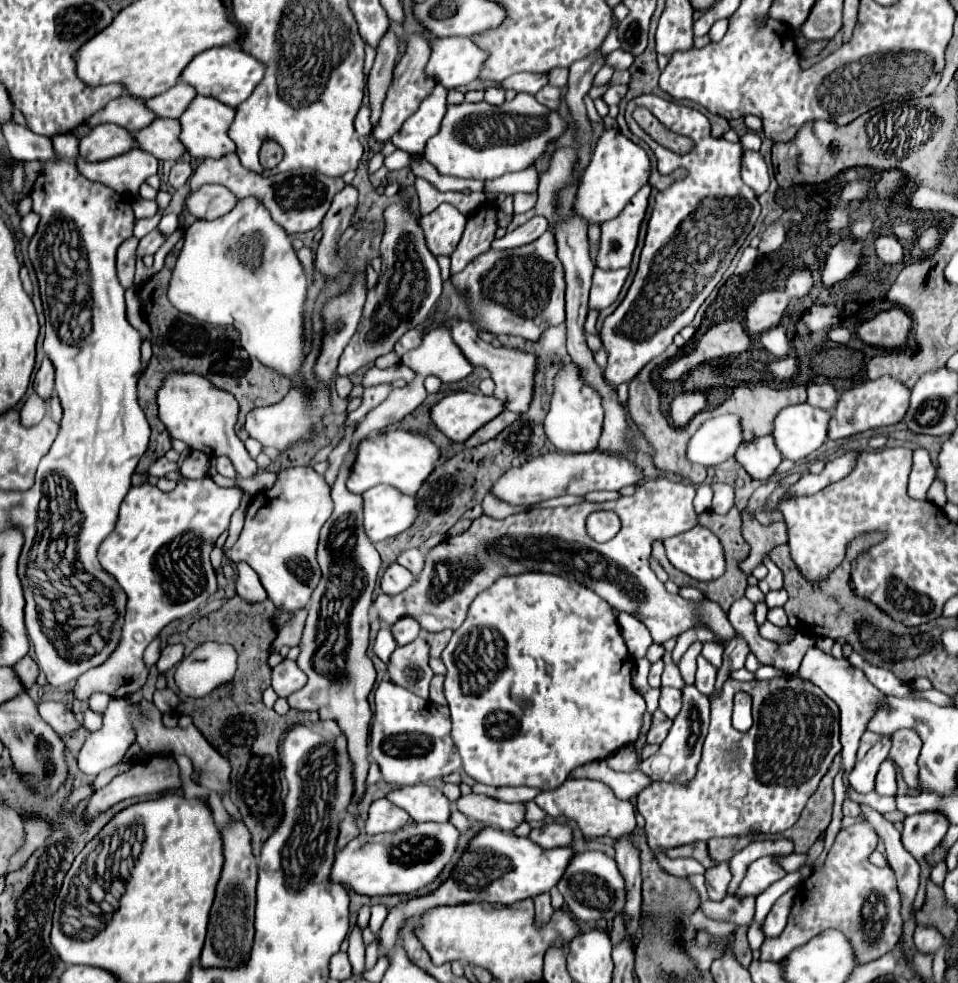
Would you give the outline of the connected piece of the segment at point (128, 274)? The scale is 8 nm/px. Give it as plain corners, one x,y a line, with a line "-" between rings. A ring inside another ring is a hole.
131,237
127,239
119,251
117,251
117,275
123,287
133,287
133,273
135,273
135,249
137,249
137,239

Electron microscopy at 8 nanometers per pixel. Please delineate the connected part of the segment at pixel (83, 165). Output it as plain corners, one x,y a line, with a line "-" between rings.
131,147
121,157
111,157
99,163
87,163
85,159
77,157
79,171
89,179
103,183
117,193
129,193
137,197
139,185
157,173
159,161
151,157
147,151
141,151
139,147

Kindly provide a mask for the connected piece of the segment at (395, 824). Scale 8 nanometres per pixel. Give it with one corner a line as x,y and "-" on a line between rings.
377,799
369,807
369,817
365,821
367,833
389,833
395,829
401,829
409,821
409,815
399,809
397,805
389,803
389,799

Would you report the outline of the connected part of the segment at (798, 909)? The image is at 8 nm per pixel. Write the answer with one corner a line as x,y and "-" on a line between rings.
869,823
843,827
839,831
839,835
835,837
835,841
827,853
823,867
819,871
813,871
805,881
799,883
797,895
795,895
795,901
791,907
791,917
787,919
787,929
783,929
783,933
779,937
765,937
761,949
759,949
761,961
775,961
777,963
787,953
791,953
795,947
805,945
809,939
813,939
815,935
819,935
827,929
839,929
841,933
845,933
847,941
851,941
851,949
855,949
855,963
857,965
865,965
869,961
875,961
895,947
895,943
899,941
899,937
903,933
903,917
899,915
901,899
899,899
899,891
897,891
895,873
889,867
881,869
881,867
875,867
869,863
869,855
877,847
877,841
879,841
879,837
871,829

